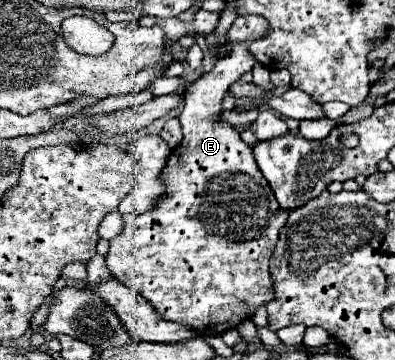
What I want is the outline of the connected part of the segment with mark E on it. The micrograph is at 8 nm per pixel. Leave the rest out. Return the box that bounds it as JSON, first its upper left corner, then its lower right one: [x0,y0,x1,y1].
[106,16,288,336]

